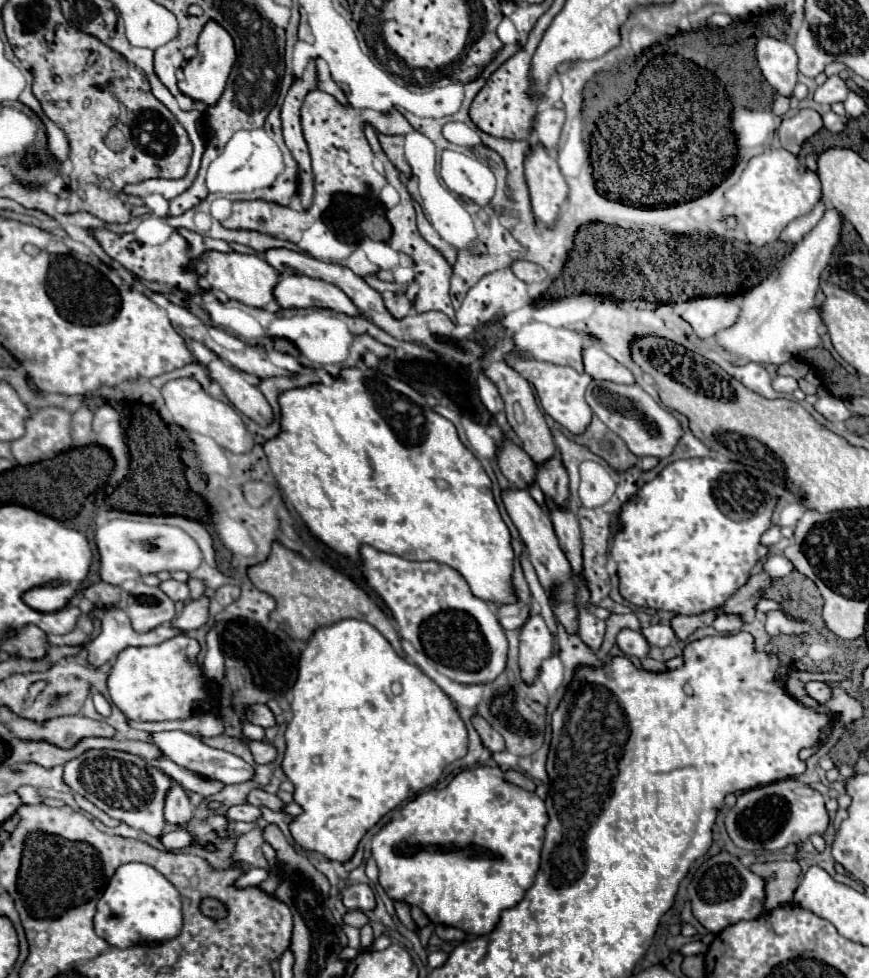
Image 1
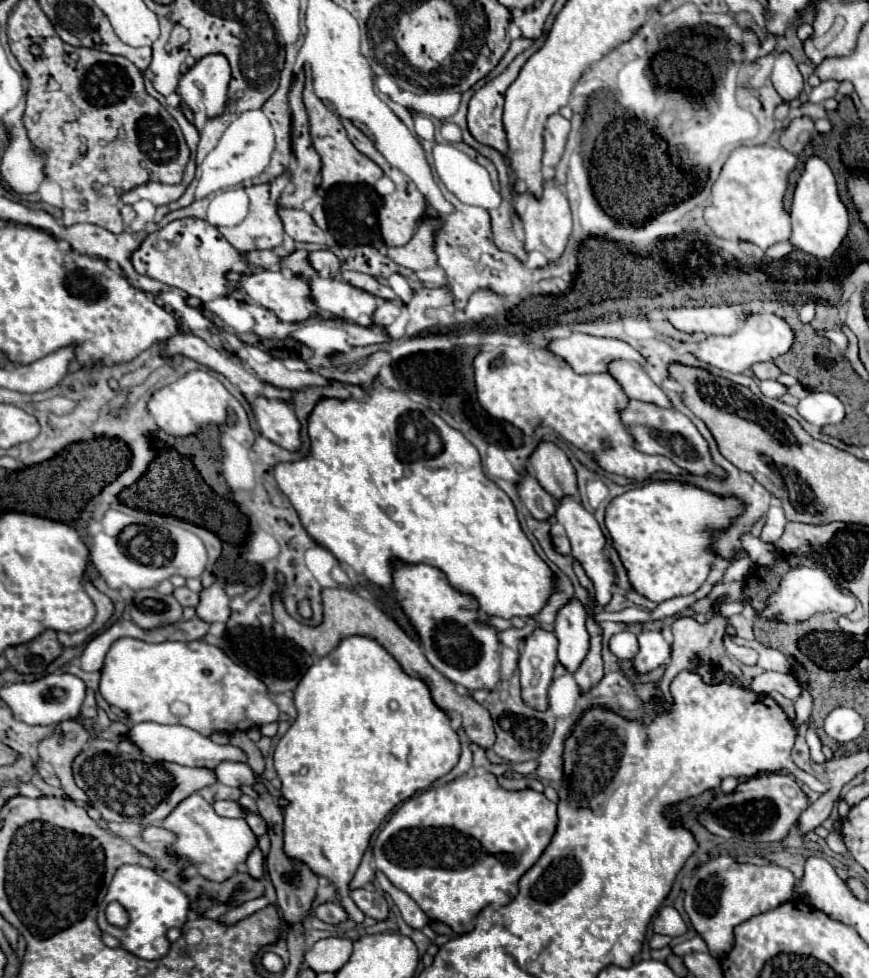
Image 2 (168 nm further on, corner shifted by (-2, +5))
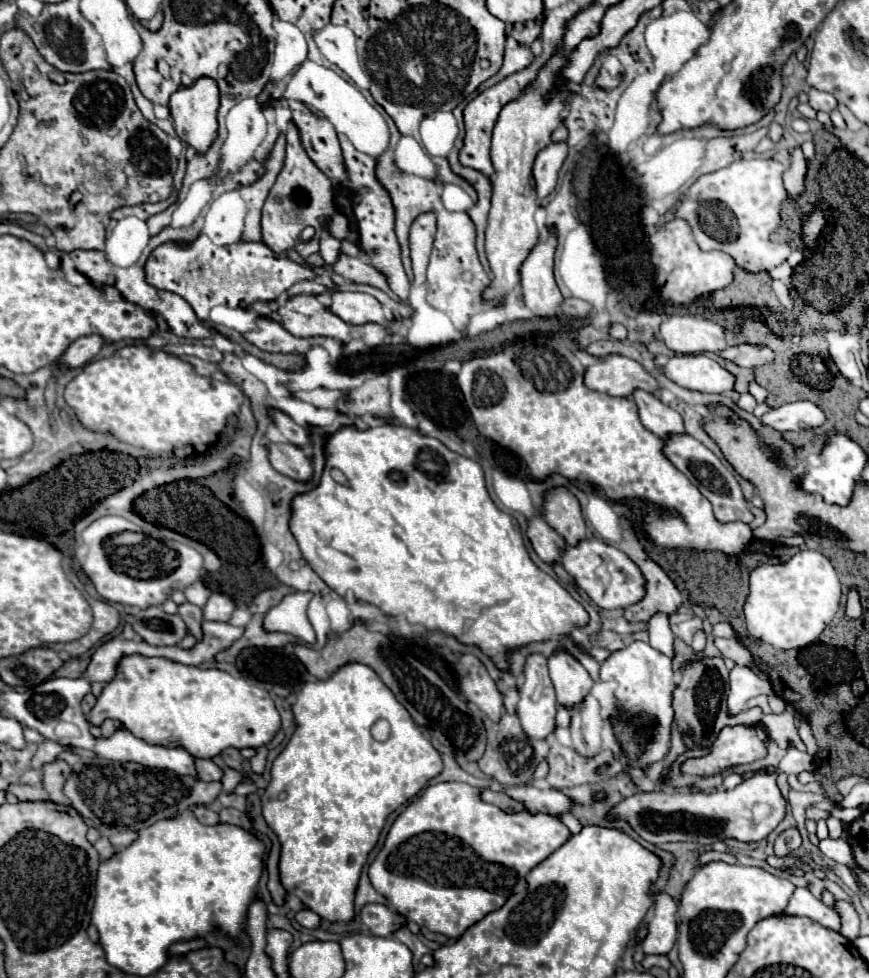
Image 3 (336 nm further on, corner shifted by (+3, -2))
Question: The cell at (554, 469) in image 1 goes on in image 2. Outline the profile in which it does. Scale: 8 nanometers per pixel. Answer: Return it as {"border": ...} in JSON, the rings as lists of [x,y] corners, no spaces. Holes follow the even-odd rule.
{"border":[[[565,497],[565,501],[561,501],[557,505],[557,521],[565,527],[567,531],[567,539],[571,541],[571,557],[583,567],[585,575],[591,579],[593,589],[595,589],[595,599],[601,605],[607,605],[611,601],[611,587],[617,583],[617,575],[615,575],[615,567],[609,561],[607,553],[605,553],[605,533],[601,531],[599,523],[595,521],[595,517],[585,511],[585,507],[575,499],[575,497]]]}

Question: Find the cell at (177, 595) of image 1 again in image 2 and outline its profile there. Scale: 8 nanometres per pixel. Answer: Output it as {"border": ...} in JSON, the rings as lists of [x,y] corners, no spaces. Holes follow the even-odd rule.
{"border":[[[187,587],[175,589],[175,591],[173,591],[173,597],[175,597],[183,607],[197,607],[197,603],[199,603],[199,595],[193,593],[193,591],[187,589]]]}

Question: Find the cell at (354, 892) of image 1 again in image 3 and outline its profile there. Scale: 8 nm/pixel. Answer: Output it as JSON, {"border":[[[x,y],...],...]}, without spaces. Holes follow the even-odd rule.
{"border":[[[366,904],[360,910],[358,920],[376,936],[388,936],[406,924],[406,920],[398,912],[386,908],[384,904]]]}

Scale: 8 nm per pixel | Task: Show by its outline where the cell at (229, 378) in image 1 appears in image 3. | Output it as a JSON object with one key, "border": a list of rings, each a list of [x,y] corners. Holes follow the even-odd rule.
{"border":[[[268,442],[268,458],[270,458],[270,464],[284,476],[290,476],[300,482],[306,482],[312,478],[310,460],[294,444]]]}

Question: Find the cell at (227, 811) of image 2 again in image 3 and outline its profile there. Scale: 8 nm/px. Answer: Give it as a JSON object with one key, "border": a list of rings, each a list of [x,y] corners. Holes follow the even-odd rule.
{"border":[[[198,806],[198,808],[194,810],[194,814],[196,814],[196,818],[198,818],[202,824],[220,824],[218,814],[216,814],[214,810],[210,810],[208,806]]]}

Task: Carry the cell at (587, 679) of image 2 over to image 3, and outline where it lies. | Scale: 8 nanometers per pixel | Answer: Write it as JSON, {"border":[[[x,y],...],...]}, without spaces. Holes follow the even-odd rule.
{"border":[[[588,694],[580,704],[576,704],[576,708],[572,708],[572,746],[584,756],[594,756],[602,748],[602,718],[598,710],[598,700],[592,694]]]}

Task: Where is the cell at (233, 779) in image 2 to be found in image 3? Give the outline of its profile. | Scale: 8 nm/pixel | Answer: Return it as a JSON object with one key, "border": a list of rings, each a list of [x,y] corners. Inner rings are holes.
{"border":[[[196,760],[196,768],[198,768],[198,778],[206,780],[206,782],[210,782],[210,780],[218,782],[224,774],[224,770],[220,766],[216,766],[212,760]]]}

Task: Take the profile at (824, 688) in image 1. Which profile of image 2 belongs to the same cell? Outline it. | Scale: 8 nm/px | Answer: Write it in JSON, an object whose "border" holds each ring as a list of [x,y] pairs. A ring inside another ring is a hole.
{"border":[[[803,689],[803,695],[795,701],[795,719],[793,725],[801,725],[811,715],[811,695],[807,689]]]}

